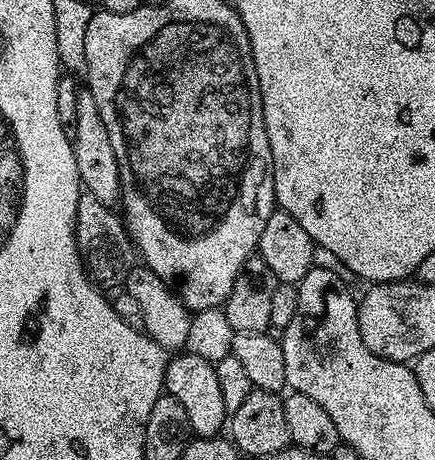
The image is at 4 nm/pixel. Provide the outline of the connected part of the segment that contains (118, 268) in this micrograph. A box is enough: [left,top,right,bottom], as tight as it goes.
[76,192,136,287]

